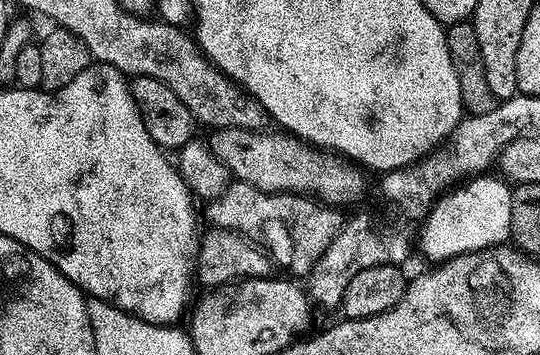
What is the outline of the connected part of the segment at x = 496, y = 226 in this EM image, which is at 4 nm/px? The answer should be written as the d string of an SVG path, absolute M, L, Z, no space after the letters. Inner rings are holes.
M471 180L466 183L467 194L455 194L459 192L448 192L438 199L434 203L433 209L430 214L427 215L425 221L422 223L423 231L418 231L417 234L417 246L423 249L423 254L427 258L432 258L430 261L432 263L438 264L440 262L446 262L448 258L456 258L462 254L468 254L474 250L484 250L490 246L502 246L504 243L511 238L511 191L512 187L508 185L506 181L500 180L501 182L479 182L483 180Z

